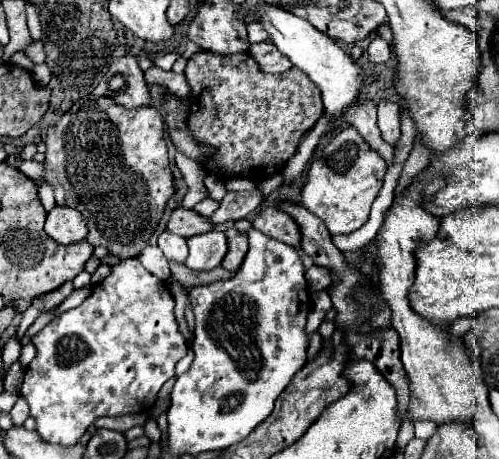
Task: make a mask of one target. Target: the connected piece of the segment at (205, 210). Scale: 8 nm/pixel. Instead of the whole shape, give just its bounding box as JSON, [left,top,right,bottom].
[193,199,219,219]

